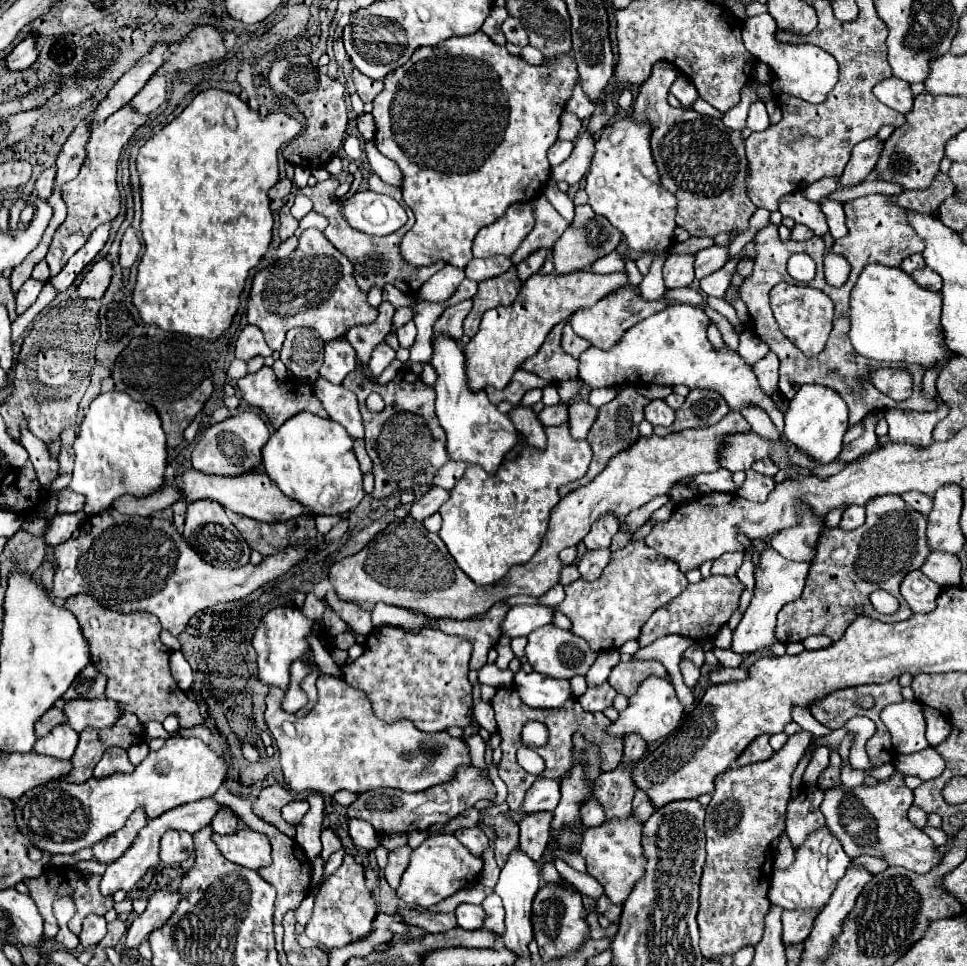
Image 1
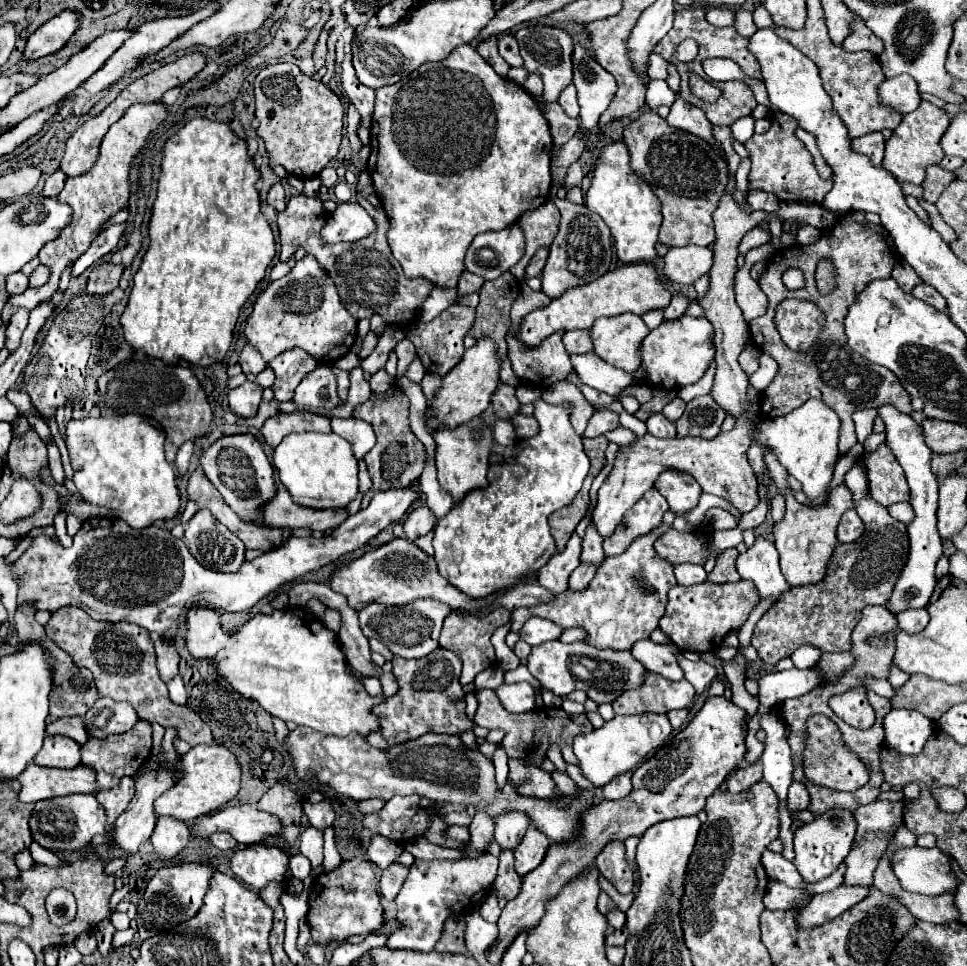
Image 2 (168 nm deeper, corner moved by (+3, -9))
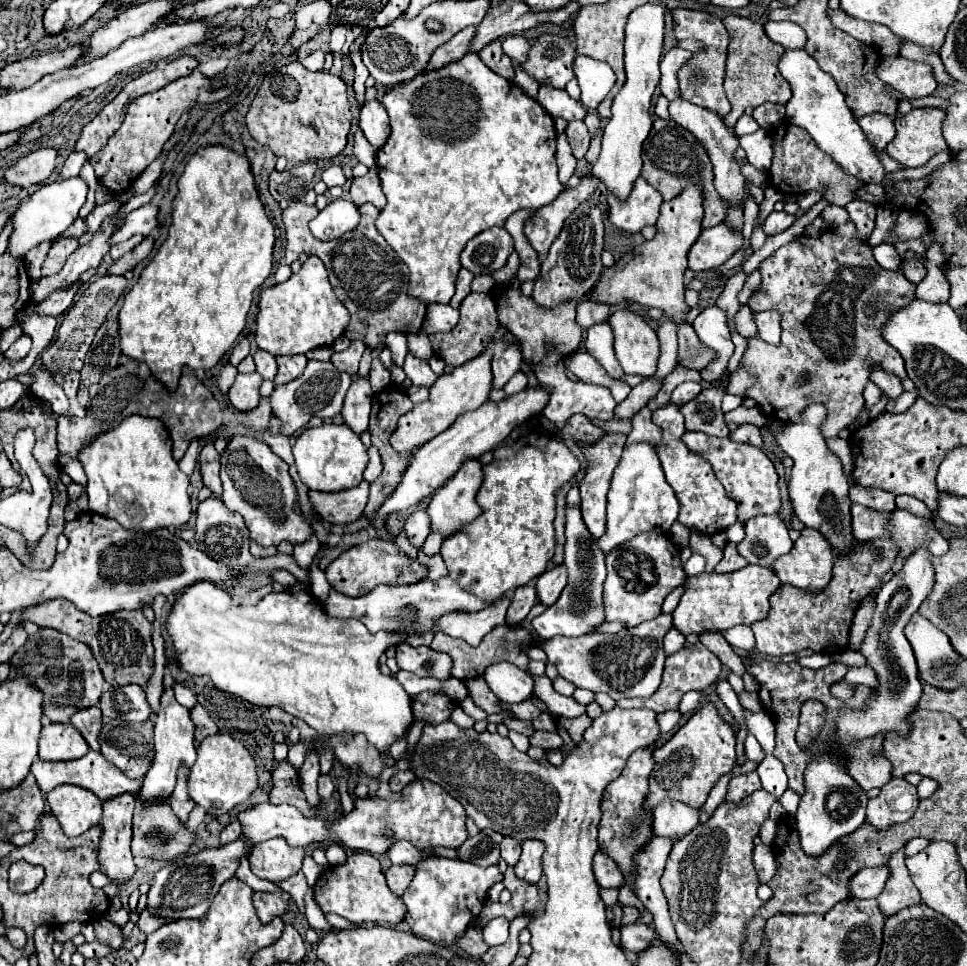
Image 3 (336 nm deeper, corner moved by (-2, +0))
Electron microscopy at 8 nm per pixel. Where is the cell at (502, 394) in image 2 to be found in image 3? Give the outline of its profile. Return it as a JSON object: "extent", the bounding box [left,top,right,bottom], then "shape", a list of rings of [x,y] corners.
{"extent":[493,341,521,389],"shape":[[[501,341],[495,343],[493,353],[493,389],[503,389],[505,383],[521,369],[521,349],[517,345],[507,345]]]}

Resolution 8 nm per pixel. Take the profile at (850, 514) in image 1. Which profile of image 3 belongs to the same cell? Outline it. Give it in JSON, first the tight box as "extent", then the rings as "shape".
{"extent":[851,503,949,583],"shape":[[[853,503],[853,505],[851,505],[851,517],[853,517],[853,519],[851,519],[853,535],[855,535],[857,539],[867,541],[867,539],[877,539],[877,537],[891,535],[891,537],[895,539],[895,543],[899,545],[897,563],[893,565],[893,571],[889,571],[889,575],[885,577],[883,583],[887,583],[887,581],[891,579],[891,575],[895,575],[897,569],[901,569],[903,559],[905,559],[915,547],[919,547],[919,545],[921,545],[921,547],[927,547],[933,555],[945,555],[945,553],[949,551],[949,541],[947,541],[945,537],[941,537],[941,535],[937,533],[937,529],[933,529],[933,525],[931,525],[929,519],[917,519],[915,515],[909,515],[907,511],[897,509],[897,511],[893,511],[891,515],[881,515],[881,513],[877,513],[877,511],[873,511],[873,509],[867,509],[867,507],[863,507],[863,505]]]}

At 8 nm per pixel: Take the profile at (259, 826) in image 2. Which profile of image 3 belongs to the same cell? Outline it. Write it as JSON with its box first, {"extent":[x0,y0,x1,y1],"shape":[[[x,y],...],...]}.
{"extent":[237,779,469,855],"shape":[[[415,779],[403,789],[403,801],[383,801],[383,799],[357,799],[355,809],[339,821],[323,821],[317,817],[303,817],[291,805],[261,803],[253,809],[241,811],[237,821],[241,823],[243,841],[253,847],[259,841],[271,837],[283,837],[291,847],[305,847],[319,841],[341,843],[349,849],[369,851],[373,855],[385,853],[393,841],[409,839],[415,847],[451,847],[461,845],[469,835],[465,829],[465,809],[437,783]]]}

